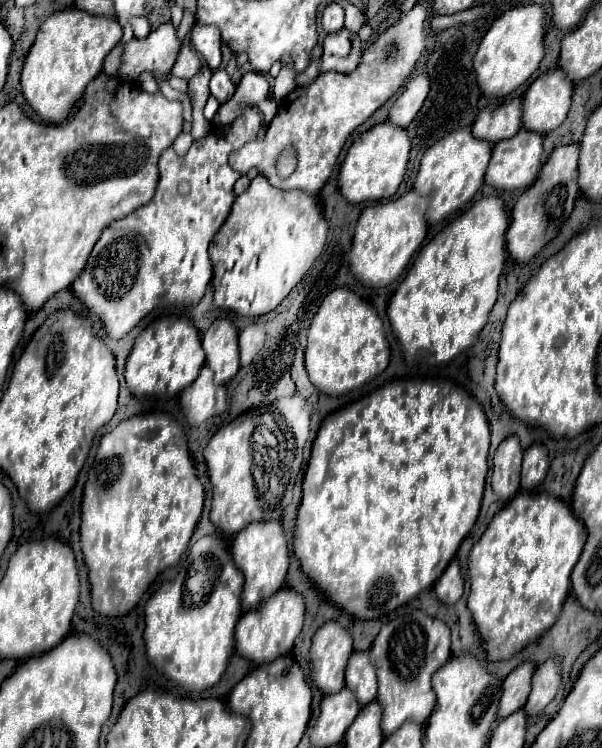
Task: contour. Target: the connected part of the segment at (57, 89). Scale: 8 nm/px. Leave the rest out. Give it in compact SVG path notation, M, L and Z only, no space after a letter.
M77 9L49 15L39 27L21 71L21 89L31 109L47 123L61 123L89 81L101 73L103 59L121 37L123 29L115 17L95 17Z

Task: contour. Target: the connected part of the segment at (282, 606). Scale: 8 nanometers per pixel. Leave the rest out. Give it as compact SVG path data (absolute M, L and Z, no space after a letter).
M283 587L281 591L277 591L277 595L271 595L269 599L265 599L265 603L259 603L255 609L249 609L241 615L235 628L235 653L255 663L269 663L271 659L289 653L293 649L297 635L301 633L303 615L303 595L295 589Z

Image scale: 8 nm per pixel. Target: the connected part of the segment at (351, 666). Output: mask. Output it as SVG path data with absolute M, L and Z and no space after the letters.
M355 651L351 655L351 659L347 663L345 681L361 705L375 701L375 697L377 697L377 675L375 675L375 667L369 661L369 651Z

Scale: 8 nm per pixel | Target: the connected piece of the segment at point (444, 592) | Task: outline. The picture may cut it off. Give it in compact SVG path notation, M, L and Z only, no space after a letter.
M453 559L449 563L449 567L443 571L441 579L435 583L435 593L437 593L441 603L453 605L453 603L457 603L461 599L463 587L465 587L465 581L463 581L461 565L459 565L457 559Z

